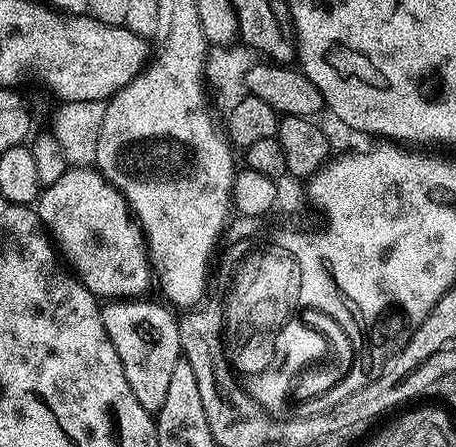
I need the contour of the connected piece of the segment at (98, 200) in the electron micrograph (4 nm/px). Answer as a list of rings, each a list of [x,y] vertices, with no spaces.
[[[70,167],[66,169],[65,173],[55,181],[55,183],[46,186],[42,190],[41,196],[35,205],[38,217],[41,220],[42,225],[48,231],[50,238],[56,243],[60,254],[64,257],[64,260],[70,265],[70,268],[74,271],[74,274],[84,283],[87,288],[92,291],[93,295],[99,299],[104,299],[109,301],[120,300],[120,299],[133,299],[142,296],[150,283],[153,280],[153,266],[151,258],[148,254],[148,244],[144,237],[144,232],[141,230],[139,224],[136,223],[132,210],[129,207],[124,196],[117,188],[115,188],[101,173],[91,167]]]

